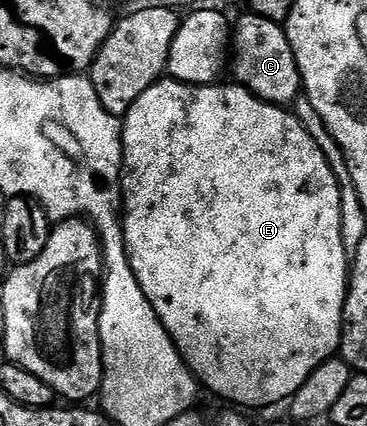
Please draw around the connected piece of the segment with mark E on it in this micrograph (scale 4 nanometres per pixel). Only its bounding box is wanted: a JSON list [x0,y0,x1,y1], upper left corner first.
[121,77,351,408]

